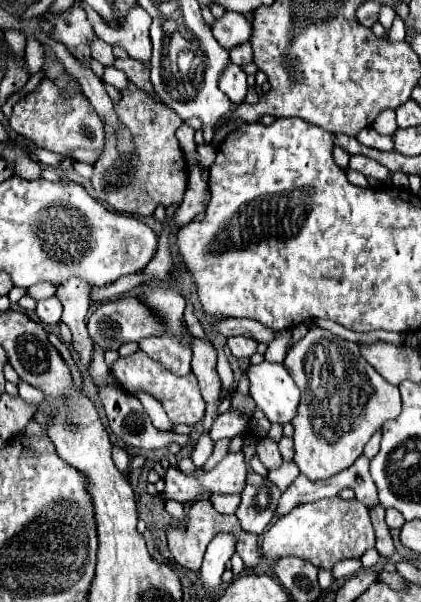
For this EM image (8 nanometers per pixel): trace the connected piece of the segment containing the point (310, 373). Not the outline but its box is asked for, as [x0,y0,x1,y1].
[284,327,400,481]

